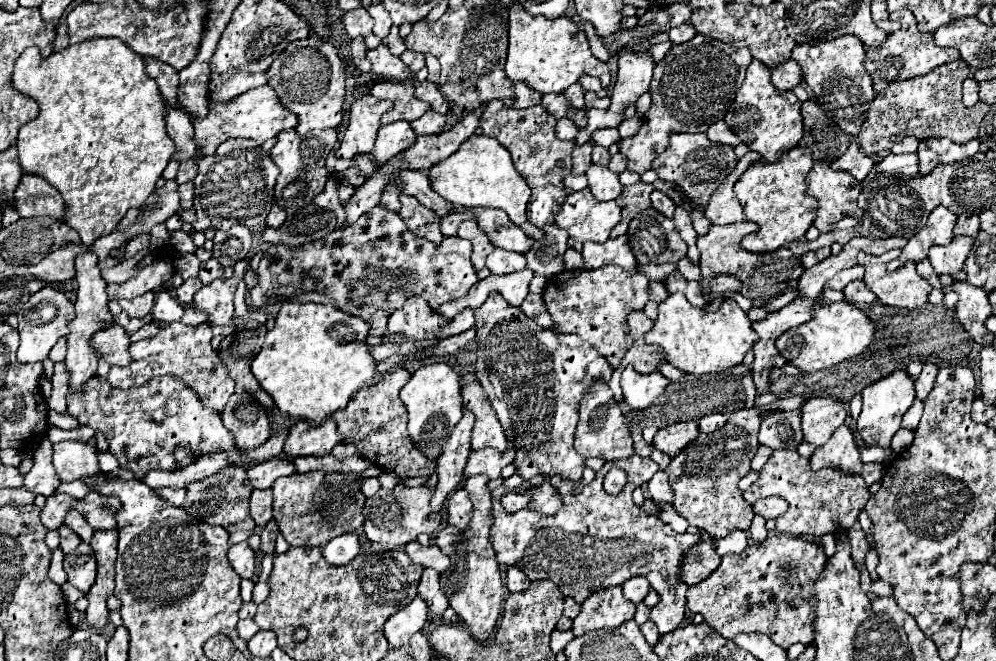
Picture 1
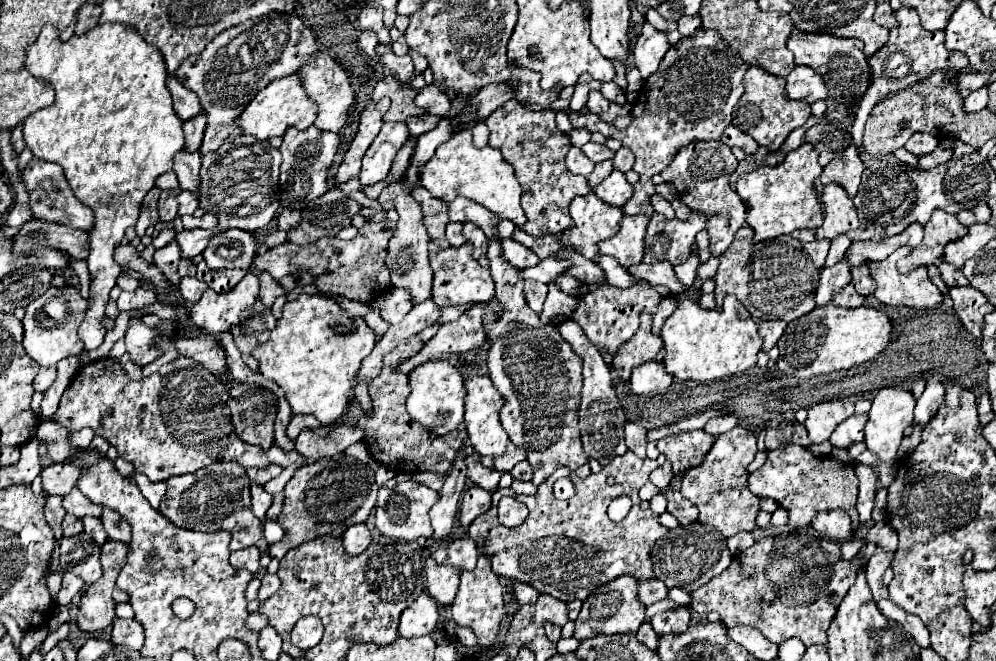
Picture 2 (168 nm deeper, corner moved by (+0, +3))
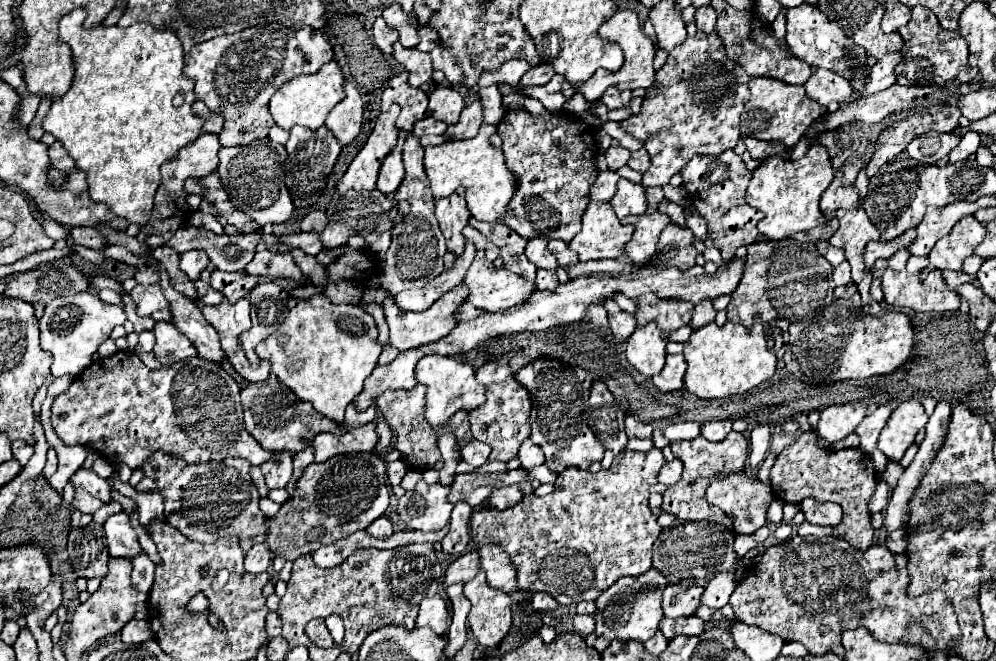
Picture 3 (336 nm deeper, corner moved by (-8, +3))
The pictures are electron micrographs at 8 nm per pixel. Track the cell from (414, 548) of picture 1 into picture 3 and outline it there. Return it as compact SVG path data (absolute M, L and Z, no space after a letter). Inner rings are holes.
M495 544L481 546L479 556L481 556L481 570L487 574L487 582L491 586L503 590L505 594L513 594L519 590L517 570L501 546Z

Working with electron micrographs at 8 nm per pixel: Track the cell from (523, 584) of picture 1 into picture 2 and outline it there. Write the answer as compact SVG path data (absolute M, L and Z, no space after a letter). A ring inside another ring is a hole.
M513 582L513 590L515 590L515 598L519 604L529 604L529 602L537 602L539 592L529 586L529 584L521 584L521 582Z

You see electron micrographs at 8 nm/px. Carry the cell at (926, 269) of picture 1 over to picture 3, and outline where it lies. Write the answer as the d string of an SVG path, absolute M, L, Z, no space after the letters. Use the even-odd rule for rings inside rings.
M943 270L943 276L945 276L945 282L947 282L947 286L951 288L951 290L955 290L959 284L963 284L963 282L975 282L975 278L971 278L969 274L965 274L965 272L953 272L953 270Z

